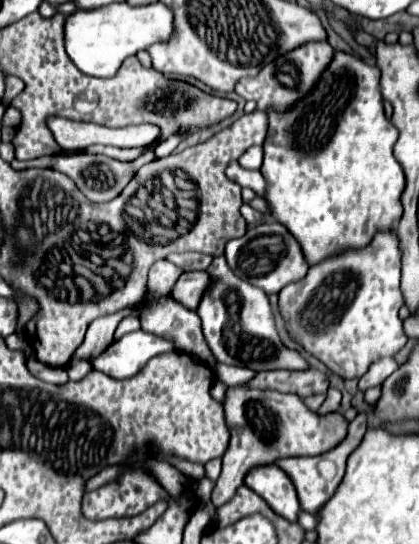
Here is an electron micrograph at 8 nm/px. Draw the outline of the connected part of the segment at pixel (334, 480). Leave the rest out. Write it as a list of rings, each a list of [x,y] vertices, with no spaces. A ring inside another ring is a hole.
[[[371,407],[367,411],[361,411],[351,421],[349,435],[341,445],[337,445],[337,449],[331,449],[329,453],[323,453],[323,455],[317,455],[317,457],[291,457],[291,459],[279,461],[279,467],[291,477],[291,481],[297,487],[297,495],[299,495],[303,511],[307,511],[311,515],[319,515],[323,505],[335,495],[335,491],[337,491],[337,487],[339,487],[339,483],[343,481],[343,475],[345,475],[345,461],[351,455],[351,451],[361,443],[365,431],[367,431],[367,413],[369,411],[371,411]]]

